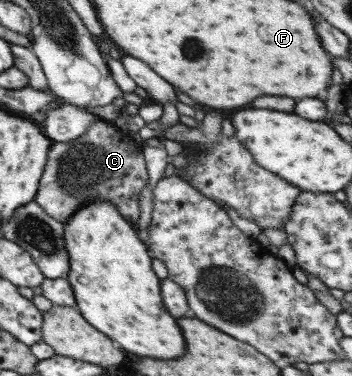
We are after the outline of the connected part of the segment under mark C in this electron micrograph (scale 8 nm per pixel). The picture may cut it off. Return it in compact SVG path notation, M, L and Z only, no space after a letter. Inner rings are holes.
M102 119L95 120L82 136L72 140L72 146L71 148L68 148L68 146L52 146L52 148L49 148L33 201L48 216L64 224L65 220L74 211L77 211L78 207L86 203L93 203L98 199L104 199L110 201L124 219L132 225L136 224L140 214L138 204L140 191L148 181L141 146L128 136L128 132L121 131L115 128L112 123Z

